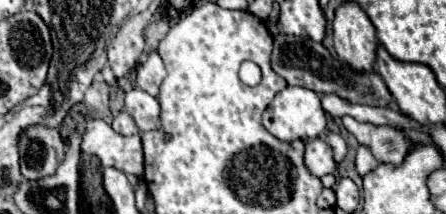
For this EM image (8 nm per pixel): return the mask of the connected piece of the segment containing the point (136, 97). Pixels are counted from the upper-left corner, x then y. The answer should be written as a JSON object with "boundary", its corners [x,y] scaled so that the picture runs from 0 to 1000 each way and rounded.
{"boundary":[[[298,411],[280,449],[280,514],[298,542],[316,617],[357,598],[357,477],[339,439]]]}

